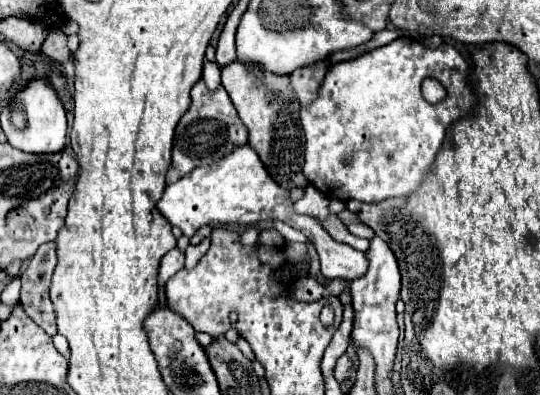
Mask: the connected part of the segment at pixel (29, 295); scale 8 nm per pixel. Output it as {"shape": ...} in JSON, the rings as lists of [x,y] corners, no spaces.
{"shape":[[[45,243],[31,257],[27,269],[21,273],[21,307],[43,327],[49,335],[57,335],[53,303],[49,299],[49,283],[55,269],[55,243]]]}

